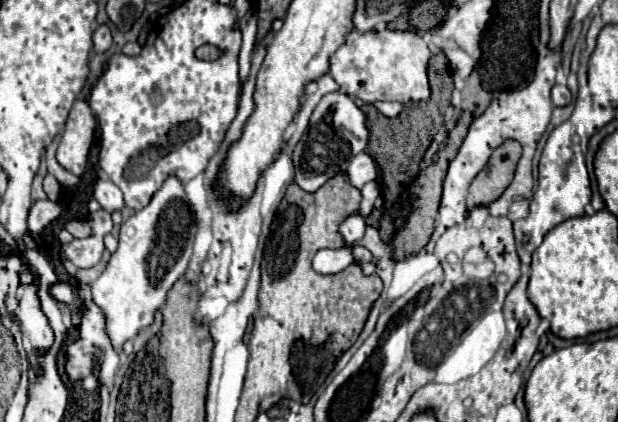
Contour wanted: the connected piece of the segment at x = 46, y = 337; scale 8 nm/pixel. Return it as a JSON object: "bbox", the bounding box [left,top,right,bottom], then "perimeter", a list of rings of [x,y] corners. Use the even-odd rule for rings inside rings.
{"bbox":[17,262,55,364],"perimeter":[[[27,262],[21,264],[19,276],[21,276],[21,286],[23,286],[23,298],[21,298],[17,316],[27,332],[27,346],[25,348],[27,348],[29,362],[37,364],[35,358],[47,354],[49,346],[53,344],[55,334],[53,334],[53,328],[51,328],[51,324],[39,304],[39,296],[37,296],[39,276],[35,274],[35,270]]]}

